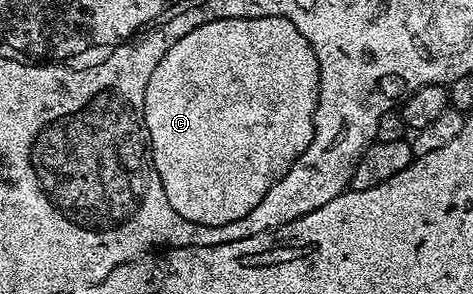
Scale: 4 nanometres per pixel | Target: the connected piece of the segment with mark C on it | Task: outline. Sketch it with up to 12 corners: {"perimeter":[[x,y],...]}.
{"perimeter":[[283,17],[164,51],[144,123],[176,215],[244,219],[314,138]]}

